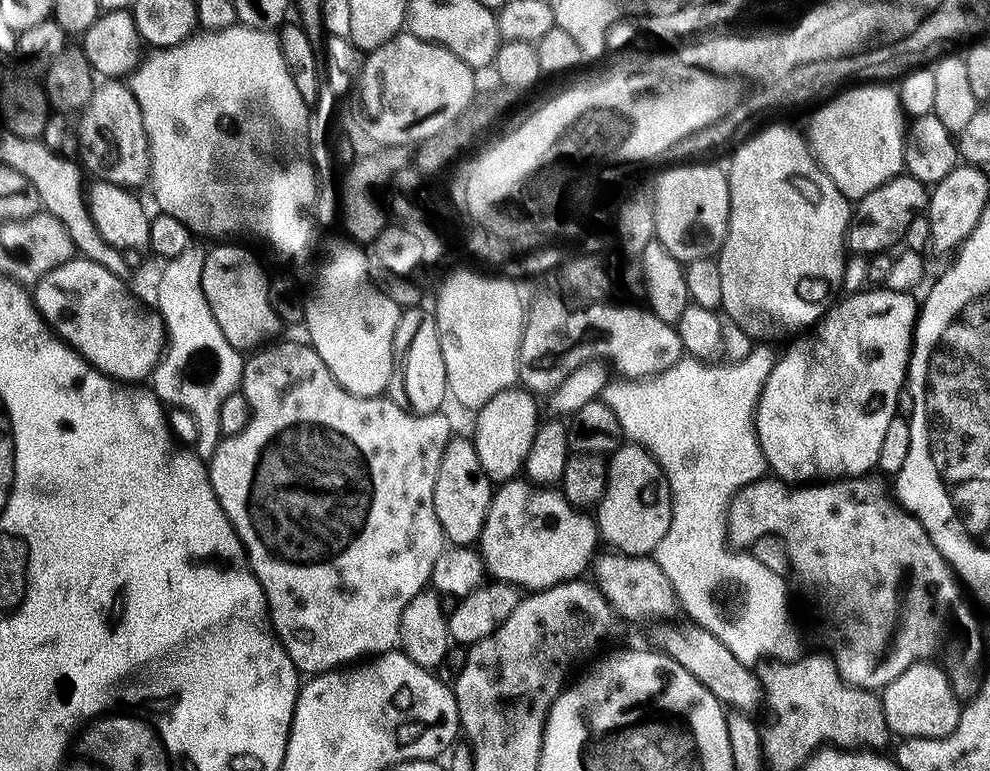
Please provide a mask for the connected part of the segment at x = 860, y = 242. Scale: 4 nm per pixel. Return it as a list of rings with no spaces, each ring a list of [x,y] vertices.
[[[901,174],[882,182],[878,190],[870,190],[860,200],[855,201],[852,218],[848,222],[846,248],[849,253],[875,254],[892,250],[905,239],[905,232],[913,215],[919,213],[928,203],[929,189],[919,180]]]

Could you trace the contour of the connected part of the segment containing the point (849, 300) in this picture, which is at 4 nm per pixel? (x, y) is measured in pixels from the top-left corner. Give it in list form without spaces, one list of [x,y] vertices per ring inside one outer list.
[[[872,286],[869,292],[866,290],[853,291],[845,295],[845,300],[833,303],[832,307],[824,313],[822,319],[815,325],[813,336],[792,344],[783,353],[779,353],[778,359],[772,365],[768,377],[760,390],[760,396],[756,402],[754,425],[756,428],[756,441],[764,455],[764,463],[772,468],[777,477],[785,482],[812,482],[817,478],[851,478],[871,473],[880,463],[880,450],[882,438],[886,438],[886,430],[890,422],[896,417],[896,403],[900,393],[905,391],[908,378],[908,363],[912,357],[912,335],[916,329],[916,317],[918,315],[918,300],[912,292],[899,292],[887,286]]]

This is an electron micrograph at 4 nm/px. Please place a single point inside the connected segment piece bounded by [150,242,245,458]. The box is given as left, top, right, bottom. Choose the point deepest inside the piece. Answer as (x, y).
(199, 369)

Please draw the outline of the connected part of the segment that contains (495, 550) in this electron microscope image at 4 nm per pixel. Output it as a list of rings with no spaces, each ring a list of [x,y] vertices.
[[[513,478],[503,481],[493,491],[480,531],[478,551],[484,571],[491,579],[533,593],[583,577],[594,563],[596,544],[596,521],[587,511],[572,507],[555,487]]]

